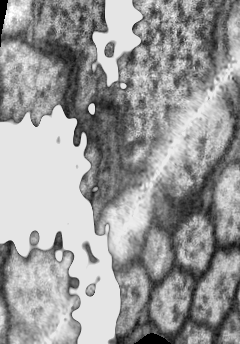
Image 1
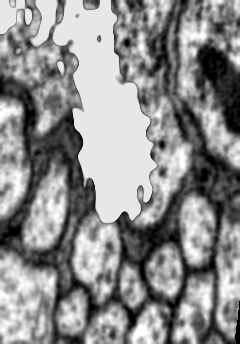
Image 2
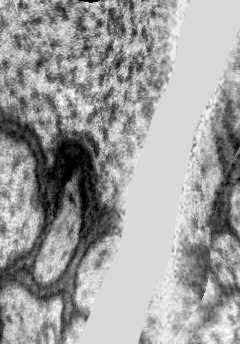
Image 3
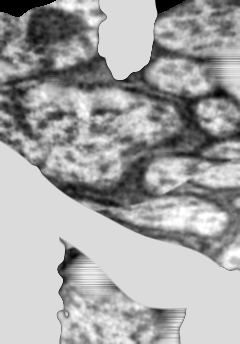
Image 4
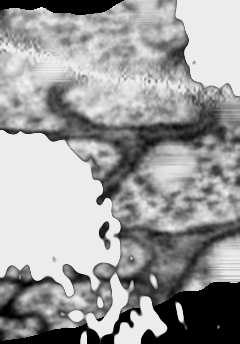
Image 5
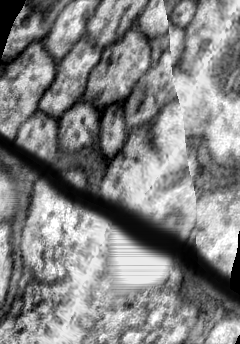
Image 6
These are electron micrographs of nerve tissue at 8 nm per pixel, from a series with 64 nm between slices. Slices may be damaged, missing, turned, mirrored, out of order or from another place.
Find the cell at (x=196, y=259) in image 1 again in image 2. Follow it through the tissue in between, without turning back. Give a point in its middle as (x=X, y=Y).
(x=165, y=271)

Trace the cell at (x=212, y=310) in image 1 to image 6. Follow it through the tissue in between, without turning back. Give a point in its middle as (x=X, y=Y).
(x=73, y=69)

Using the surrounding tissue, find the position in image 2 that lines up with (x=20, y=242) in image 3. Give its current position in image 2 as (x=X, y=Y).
(x=5, y=203)

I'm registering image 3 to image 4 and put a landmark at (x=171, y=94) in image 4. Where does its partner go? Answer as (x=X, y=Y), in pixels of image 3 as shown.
(x=228, y=204)

